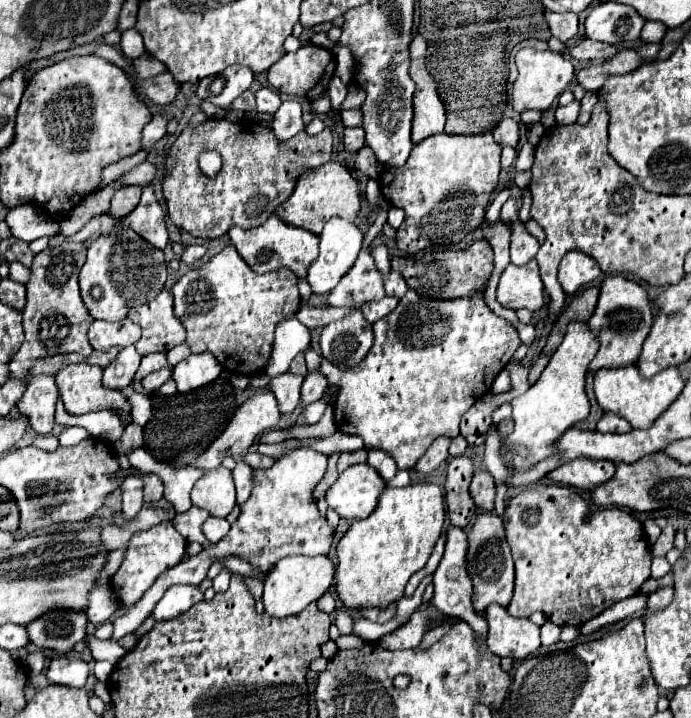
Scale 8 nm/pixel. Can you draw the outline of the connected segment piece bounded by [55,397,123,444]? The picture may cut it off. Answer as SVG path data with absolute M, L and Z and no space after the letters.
M61 397L57 400L55 416L57 424L83 426L85 430L89 430L89 434L93 438L107 440L111 444L115 444L117 438L121 438L121 434L123 434L123 424L113 412L93 412L93 414L85 414L85 416L70 415L64 410Z

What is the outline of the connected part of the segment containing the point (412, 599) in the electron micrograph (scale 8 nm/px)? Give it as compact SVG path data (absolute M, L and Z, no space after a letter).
M427 576L419 586L417 586L417 590L415 590L415 594L413 596L409 596L409 598L401 598L399 602L397 602L397 612L395 612L395 620L401 620L403 624L411 618L411 614L419 608L419 604L421 604L421 598L423 598L423 590L425 590L425 586L431 582L431 576Z

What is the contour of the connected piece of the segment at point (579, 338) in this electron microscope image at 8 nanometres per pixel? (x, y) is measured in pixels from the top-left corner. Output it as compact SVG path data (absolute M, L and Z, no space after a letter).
M571 322L567 326L567 334L561 346L551 356L547 368L539 376L539 380L521 396L511 400L513 408L513 432L503 438L505 446L525 446L527 456L521 454L511 456L513 472L527 472L537 462L549 458L557 450L557 442L565 430L575 426L577 422L589 416L589 400L585 396L585 374L587 366L599 350L597 338L591 334L587 324Z

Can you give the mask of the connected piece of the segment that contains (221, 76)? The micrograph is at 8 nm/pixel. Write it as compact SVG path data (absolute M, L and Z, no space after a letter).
M229 66L223 72L203 78L197 84L197 96L215 104L217 108L229 110L233 100L239 98L253 82L253 72L245 66Z

